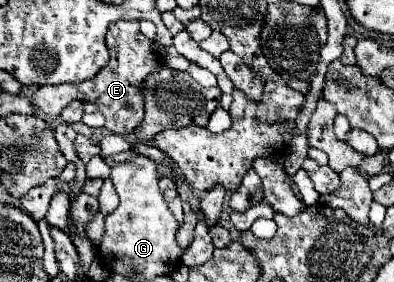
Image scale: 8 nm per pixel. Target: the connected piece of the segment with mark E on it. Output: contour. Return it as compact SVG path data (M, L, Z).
M122 20L122 22L110 24L110 28L106 32L106 46L110 50L110 62L94 78L90 78L86 82L58 84L58 86L52 86L52 84L38 86L32 92L34 108L42 110L46 116L58 116L70 100L92 102L104 114L104 118L106 118L104 128L106 130L110 130L112 134L122 134L122 136L132 134L134 128L142 122L142 116L144 116L140 84L150 72L156 72L162 66L158 60L154 60L152 40L148 40L146 36L140 34L138 24L140 24L138 20L128 20L128 22Z

